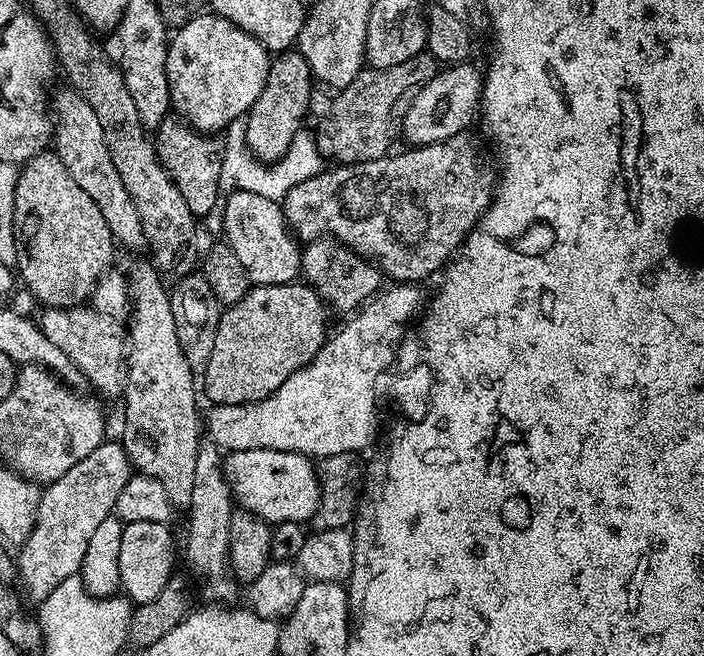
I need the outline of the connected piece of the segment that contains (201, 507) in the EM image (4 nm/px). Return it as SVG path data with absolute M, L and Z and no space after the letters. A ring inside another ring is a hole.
M211 442L201 443L198 462L194 462L194 490L186 509L188 515L188 541L182 544L182 556L188 559L187 571L196 575L201 601L212 606L232 606L242 588L228 566L230 522L234 511L232 491L224 477L221 449Z

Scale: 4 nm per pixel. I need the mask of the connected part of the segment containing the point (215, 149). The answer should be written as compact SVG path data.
M167 118L154 129L158 158L166 174L170 174L174 186L178 186L182 198L186 198L186 206L190 206L197 218L210 215L216 199L218 204L222 196L220 175L224 161L224 146L216 139L215 135L198 132L191 124L185 124L179 118Z

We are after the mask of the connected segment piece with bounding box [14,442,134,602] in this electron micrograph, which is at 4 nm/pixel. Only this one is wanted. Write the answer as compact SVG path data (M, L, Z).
M105 442L41 491L36 521L24 543L19 545L14 560L19 583L29 601L43 602L66 578L79 573L90 537L107 516L113 515L118 494L133 475L123 443Z

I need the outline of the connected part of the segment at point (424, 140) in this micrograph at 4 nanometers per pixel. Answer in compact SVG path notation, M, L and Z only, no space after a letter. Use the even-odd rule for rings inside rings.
M467 63L449 65L440 71L415 95L409 110L403 116L401 139L411 147L433 145L459 136L473 124L479 107L480 92L483 88L481 73L468 74Z

